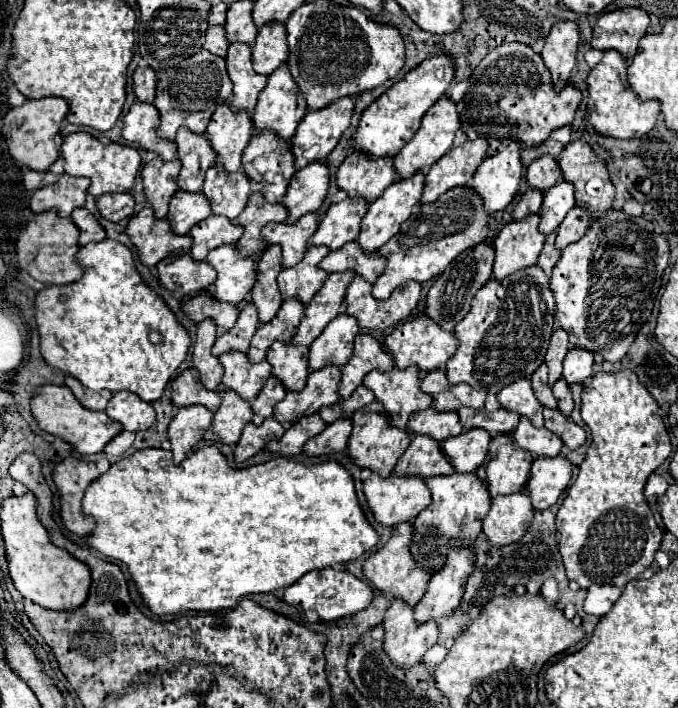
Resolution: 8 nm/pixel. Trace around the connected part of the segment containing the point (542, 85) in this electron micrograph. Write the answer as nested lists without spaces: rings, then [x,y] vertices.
[[[504,43],[504,45],[498,45],[496,49],[492,49],[482,59],[478,69],[472,73],[470,81],[472,81],[472,85],[470,85],[468,93],[458,103],[460,121],[462,121],[462,129],[468,135],[468,139],[474,139],[478,135],[488,139],[488,143],[490,143],[488,155],[494,155],[494,153],[506,149],[510,141],[522,141],[524,145],[540,145],[554,129],[560,129],[574,121],[576,109],[582,101],[582,91],[578,87],[574,87],[572,83],[564,85],[556,93],[552,79],[550,79],[550,69],[544,65],[544,59],[540,57],[540,53],[536,53],[526,43]]]

